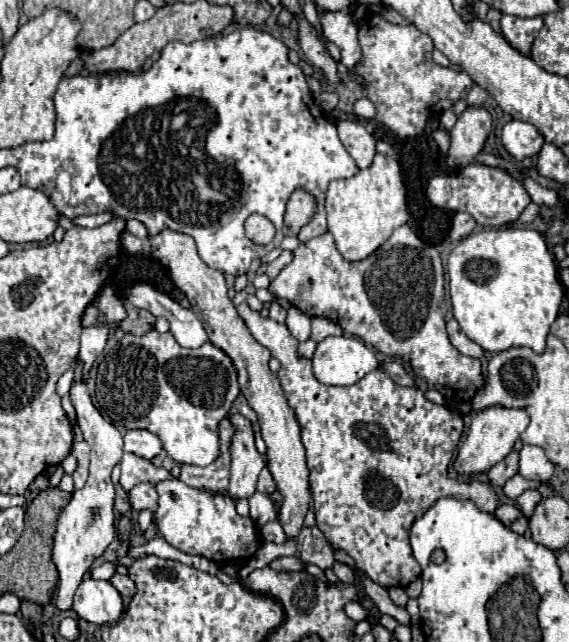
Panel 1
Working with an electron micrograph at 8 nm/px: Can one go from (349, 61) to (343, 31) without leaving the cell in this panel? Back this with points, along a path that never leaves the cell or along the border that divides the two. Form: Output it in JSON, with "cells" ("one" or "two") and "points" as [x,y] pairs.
{"cells":"one","points":[[349,46]]}

